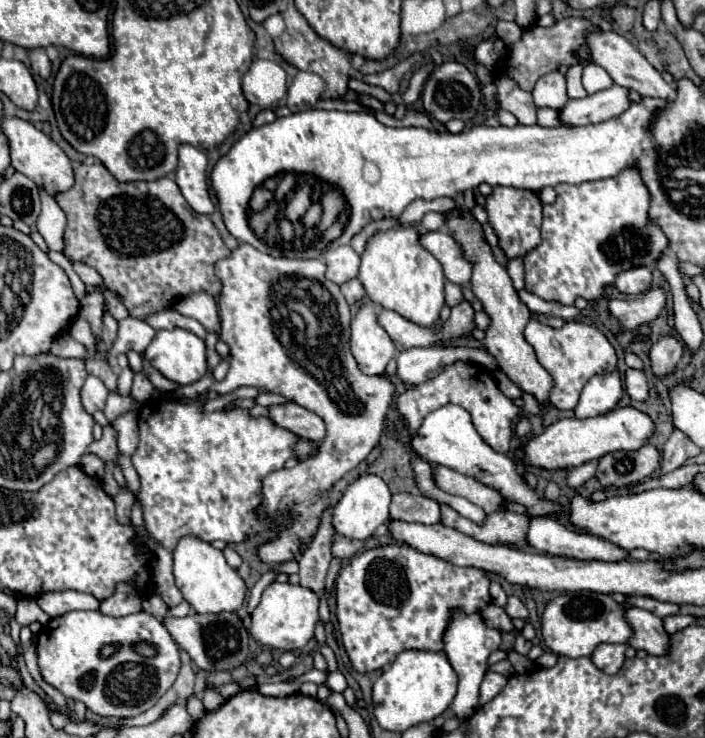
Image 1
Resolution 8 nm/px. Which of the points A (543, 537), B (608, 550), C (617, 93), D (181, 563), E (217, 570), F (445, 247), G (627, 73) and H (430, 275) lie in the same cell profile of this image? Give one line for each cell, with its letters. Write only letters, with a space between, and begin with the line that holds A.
A B
C
D E
F
G
H

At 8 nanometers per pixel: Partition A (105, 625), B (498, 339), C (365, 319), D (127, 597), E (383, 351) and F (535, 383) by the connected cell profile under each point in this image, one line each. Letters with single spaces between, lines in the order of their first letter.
A
B F
C E
D

